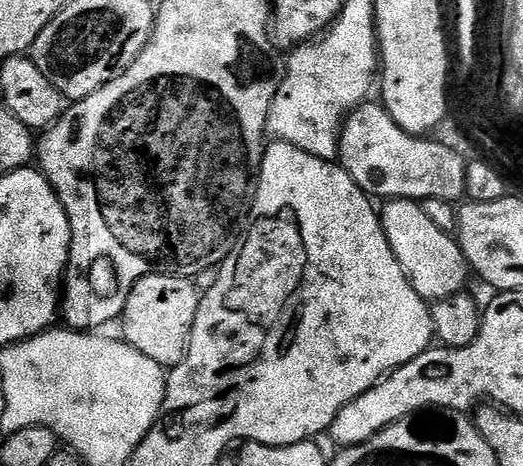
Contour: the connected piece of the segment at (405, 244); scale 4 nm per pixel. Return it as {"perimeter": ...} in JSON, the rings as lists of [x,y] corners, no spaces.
{"perimeter":[[[412,199],[383,202],[380,218],[384,233],[388,237],[388,245],[392,245],[396,261],[400,261],[400,269],[404,269],[412,289],[416,289],[421,299],[447,299],[459,294],[465,288],[462,286],[472,279],[470,264],[467,263],[457,238],[451,232],[439,229],[429,219],[428,213],[424,213],[421,202]]]}

